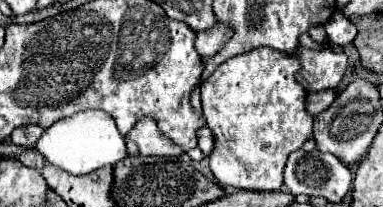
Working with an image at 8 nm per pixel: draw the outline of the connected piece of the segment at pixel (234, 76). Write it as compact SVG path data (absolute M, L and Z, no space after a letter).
M260 47L250 53L232 57L216 67L202 83L202 109L208 129L214 133L214 149L210 153L210 169L216 181L224 187L278 191L282 187L282 171L292 151L300 149L312 137L314 119L306 111L306 89L298 83L300 57L294 51L282 53L270 47Z

